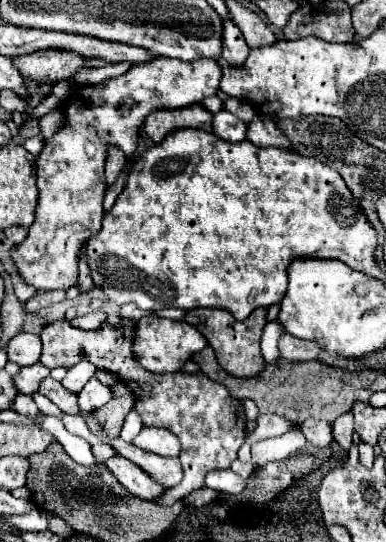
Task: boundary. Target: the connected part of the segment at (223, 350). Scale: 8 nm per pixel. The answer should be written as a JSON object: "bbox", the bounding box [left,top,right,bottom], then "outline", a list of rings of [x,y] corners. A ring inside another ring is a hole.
{"bbox":[186,308,266,378],"outline":[[[196,308],[186,314],[186,322],[194,324],[202,336],[208,340],[208,344],[214,348],[218,364],[232,376],[236,378],[248,378],[248,376],[258,376],[262,368],[266,368],[266,362],[260,354],[260,336],[266,326],[266,308],[256,308],[246,320],[234,320],[230,312],[222,308]]]}

